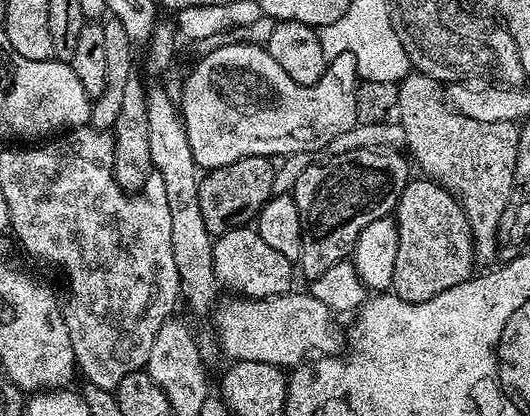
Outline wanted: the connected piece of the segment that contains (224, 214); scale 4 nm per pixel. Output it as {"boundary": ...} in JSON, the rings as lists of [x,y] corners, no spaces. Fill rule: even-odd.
{"boundary":[[[241,156],[238,162],[205,171],[198,186],[198,206],[209,234],[218,237],[223,232],[251,225],[264,203],[273,196],[275,174],[273,161],[267,156]]]}

